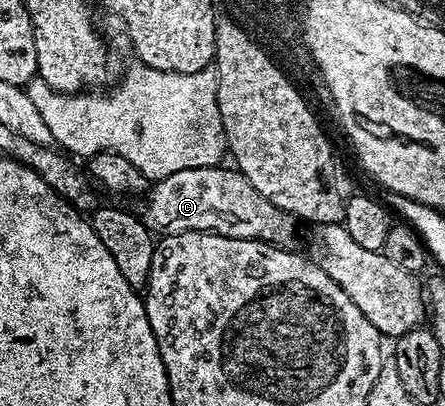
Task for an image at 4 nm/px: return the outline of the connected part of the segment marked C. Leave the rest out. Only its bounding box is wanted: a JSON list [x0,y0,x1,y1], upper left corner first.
[140,164,298,247]

